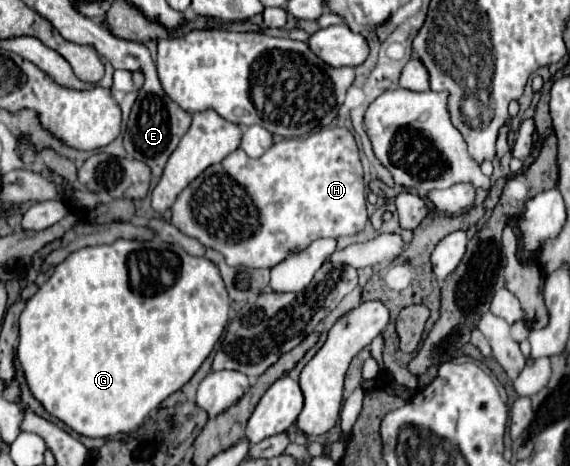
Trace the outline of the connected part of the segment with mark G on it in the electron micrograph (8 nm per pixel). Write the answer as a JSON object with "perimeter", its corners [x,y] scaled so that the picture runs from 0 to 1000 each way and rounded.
{"perimeter":[[[279,513],[219,517],[128,539],[47,646],[33,680],[30,770],[79,882],[149,938],[226,931],[300,843],[314,839],[395,710],[405,646],[381,569]]]}

